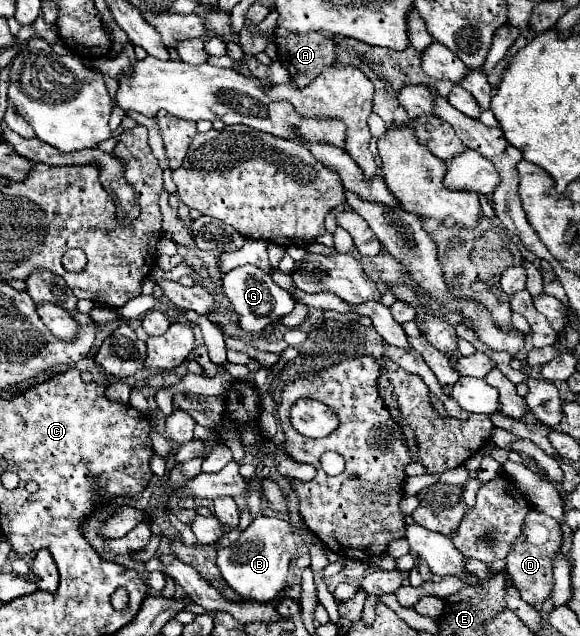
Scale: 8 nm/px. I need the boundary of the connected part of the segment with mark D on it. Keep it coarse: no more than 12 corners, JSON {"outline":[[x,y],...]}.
{"outline":[[539,510],[507,554],[521,598],[541,604],[553,590],[561,526]]}

